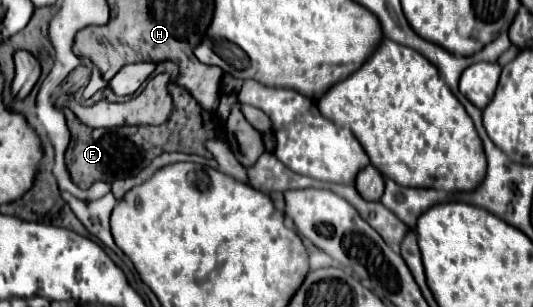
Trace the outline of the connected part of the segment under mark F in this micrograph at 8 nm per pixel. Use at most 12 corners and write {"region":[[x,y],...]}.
{"region":[[170,74],[174,112],[162,126],[72,132],[66,166],[80,188],[114,182],[164,152],[212,158],[218,114]]}

